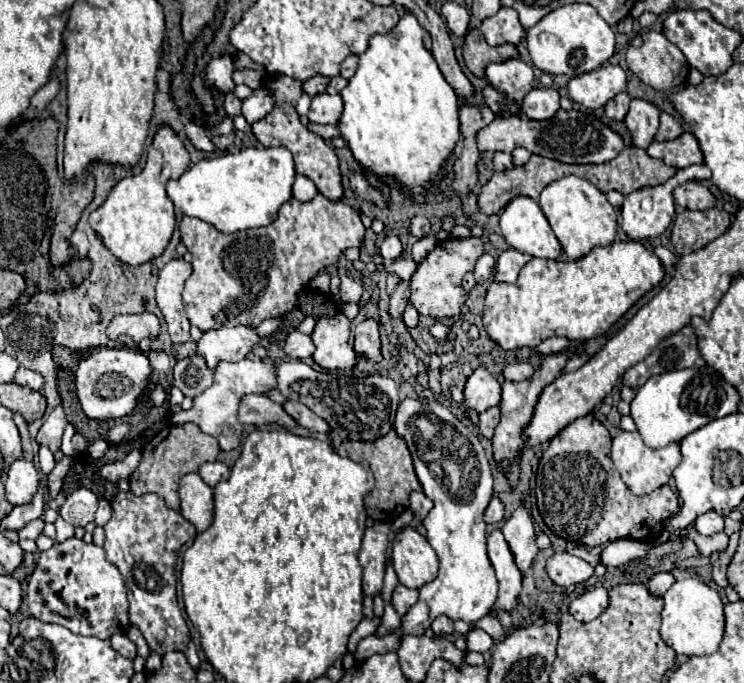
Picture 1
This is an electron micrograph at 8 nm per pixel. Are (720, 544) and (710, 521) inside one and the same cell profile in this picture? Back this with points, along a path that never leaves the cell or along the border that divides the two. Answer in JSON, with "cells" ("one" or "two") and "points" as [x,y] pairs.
{"cells":"two","points":[[696,530],[697,532],[699,532],[699,534],[702,534],[703,536],[714,536],[715,534],[718,534],[719,532],[723,531]]}

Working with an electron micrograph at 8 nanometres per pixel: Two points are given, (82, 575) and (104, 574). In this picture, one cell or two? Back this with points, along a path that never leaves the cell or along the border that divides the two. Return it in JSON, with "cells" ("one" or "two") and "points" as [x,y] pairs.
{"cells":"one","points":[[94,578]]}

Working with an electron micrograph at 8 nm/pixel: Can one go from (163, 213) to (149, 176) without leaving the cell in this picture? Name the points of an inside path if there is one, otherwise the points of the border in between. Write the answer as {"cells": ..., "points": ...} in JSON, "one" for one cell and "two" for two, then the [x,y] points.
{"cells":"one","points":[[161,215]]}

